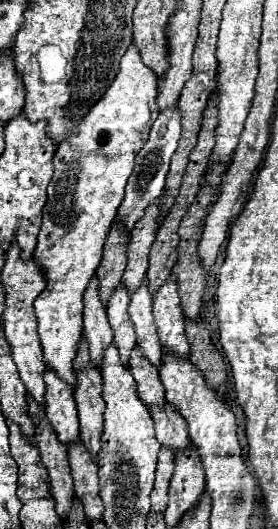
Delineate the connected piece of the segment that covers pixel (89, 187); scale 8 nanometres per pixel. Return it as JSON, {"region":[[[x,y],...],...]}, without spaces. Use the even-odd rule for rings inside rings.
{"region":[[[131,42],[125,56],[121,58],[121,68],[111,86],[77,124],[77,132],[59,144],[53,158],[55,174],[47,188],[43,224],[33,254],[37,264],[45,270],[47,276],[47,286],[35,300],[35,314],[39,322],[39,338],[45,354],[45,364],[51,366],[57,372],[57,376],[61,376],[69,384],[75,384],[73,354],[77,352],[77,342],[81,340],[83,334],[83,292],[101,262],[103,244],[117,216],[117,208],[121,204],[127,178],[133,172],[137,150],[141,150],[145,138],[149,138],[149,130],[159,114],[159,106],[155,100],[157,100],[157,76],[153,74],[151,68],[147,68],[141,62],[139,48],[135,46],[135,42]]]}

